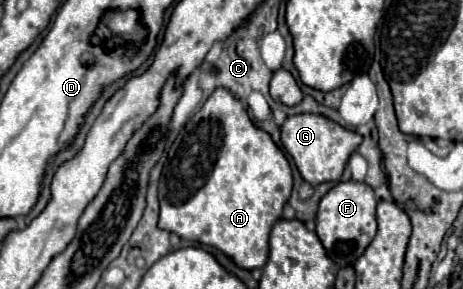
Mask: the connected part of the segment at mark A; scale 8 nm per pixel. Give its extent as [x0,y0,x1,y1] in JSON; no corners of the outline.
[158,87,292,269]

